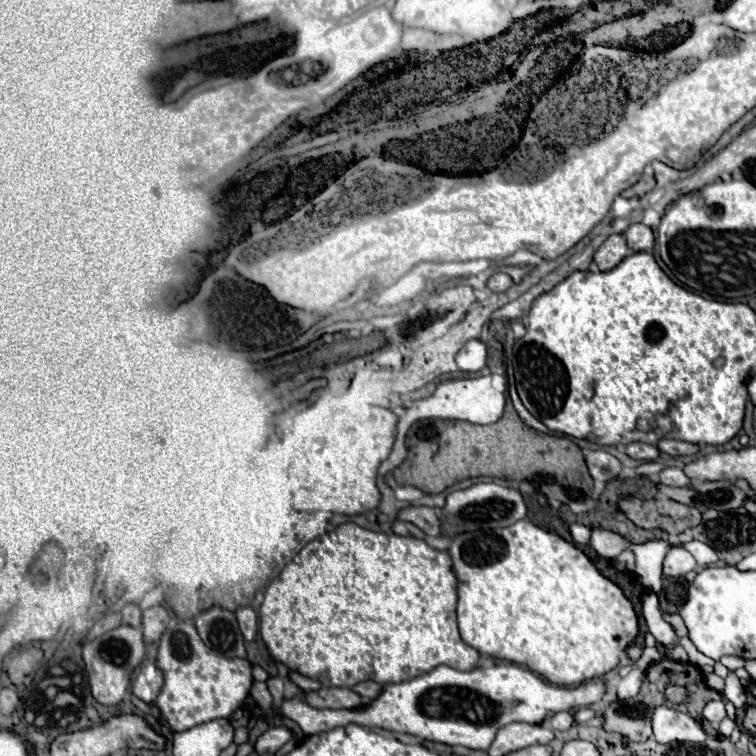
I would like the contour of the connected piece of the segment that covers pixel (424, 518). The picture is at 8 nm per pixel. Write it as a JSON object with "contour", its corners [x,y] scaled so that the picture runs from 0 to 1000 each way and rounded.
{"contour":[[[537,671],[537,673],[529,673],[526,687],[548,692],[563,708],[577,708],[577,710],[585,708],[582,705],[582,689],[579,689],[574,673],[569,673],[569,671]]]}

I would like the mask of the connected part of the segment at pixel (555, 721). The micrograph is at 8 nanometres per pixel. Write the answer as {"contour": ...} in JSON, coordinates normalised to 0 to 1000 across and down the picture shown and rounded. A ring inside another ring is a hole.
{"contour":[[[751,940],[735,943],[735,946],[730,948],[730,962],[738,964],[738,967],[751,967],[751,964],[757,962],[757,956],[759,956],[759,948],[757,948],[757,943],[751,943]]]}

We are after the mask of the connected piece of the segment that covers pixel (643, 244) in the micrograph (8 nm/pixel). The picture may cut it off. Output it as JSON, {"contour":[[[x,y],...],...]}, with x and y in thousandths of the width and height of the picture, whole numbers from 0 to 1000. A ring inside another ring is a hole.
{"contour":[[[849,295],[833,298],[825,306],[825,313],[836,332],[862,332],[862,327],[865,327],[865,308],[860,300],[854,300]]]}

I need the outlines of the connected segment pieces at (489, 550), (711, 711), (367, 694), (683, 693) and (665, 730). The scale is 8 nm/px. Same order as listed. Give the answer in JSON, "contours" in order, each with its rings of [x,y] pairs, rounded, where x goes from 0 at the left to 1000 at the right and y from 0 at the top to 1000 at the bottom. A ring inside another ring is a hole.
{"contours":[[[[701,687],[648,705],[603,708],[593,734],[606,763],[606,829],[611,848],[638,866],[693,880],[733,906],[759,909],[815,885],[820,864],[844,840],[844,813],[825,782],[799,763],[759,718],[714,700]]],[[[939,927],[934,935],[931,935],[931,951],[937,951],[942,959],[950,959],[955,951],[960,948],[960,935],[958,935],[958,927]]],[[[481,901],[481,903],[471,903],[466,909],[468,917],[476,917],[476,922],[481,922],[481,930],[489,930],[500,917],[503,917],[503,906],[495,903],[495,901]]],[[[884,906],[881,909],[881,925],[899,933],[899,930],[907,930],[910,927],[910,911],[907,909],[899,909],[899,906]]],[[[881,933],[865,940],[862,964],[870,983],[931,983],[937,978],[923,954],[918,954],[910,943]]]]}

